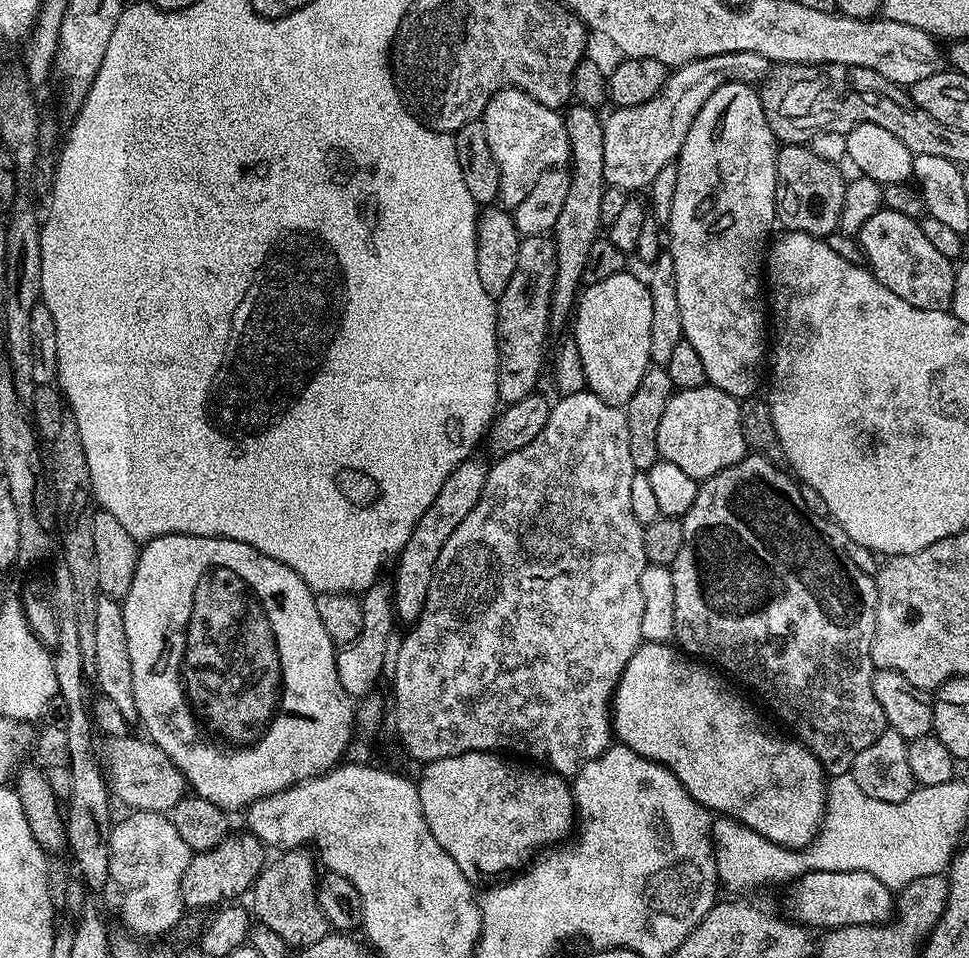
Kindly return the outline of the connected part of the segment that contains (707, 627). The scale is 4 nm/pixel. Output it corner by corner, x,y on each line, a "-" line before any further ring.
755,454
744,455
734,466
726,466
726,470
700,484
694,506
690,506
682,518
682,550
678,550
678,558
670,565
674,578
674,640
689,657
703,658
708,662
716,660
715,667
725,673
735,668
744,672
743,687
753,688
768,703
769,710
796,731
793,732
795,739
812,751
829,777
842,776
851,769
854,758
858,758
858,754
862,754
862,750
866,750
866,746
870,746
870,742
874,742
874,738
881,736
888,727
886,714
882,714
882,706
878,706
878,698
874,698
872,689
876,577
863,568
864,559
870,556
868,549
858,546
858,542
854,542
846,530
839,528
835,520
807,509
799,488
800,484
781,465
772,464
766,457

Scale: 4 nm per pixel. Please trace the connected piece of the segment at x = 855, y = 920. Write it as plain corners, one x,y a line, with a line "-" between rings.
865,871
803,872
789,888
792,889
784,900
788,907
787,915
796,923
813,929
831,930
846,925
885,924
895,913
893,891

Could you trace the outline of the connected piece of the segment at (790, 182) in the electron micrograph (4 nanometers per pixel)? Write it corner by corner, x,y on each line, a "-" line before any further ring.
785,144
776,154
776,219
790,232
826,238
837,231
842,214
844,175
837,165
818,158
811,146

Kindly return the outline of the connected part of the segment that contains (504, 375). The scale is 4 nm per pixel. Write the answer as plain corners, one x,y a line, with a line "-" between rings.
551,235
525,236
520,241
518,266
510,286
496,300
496,341
500,351
498,394
505,405
522,402
537,391
540,371
545,371
544,347
552,324
552,291
556,277
556,241

